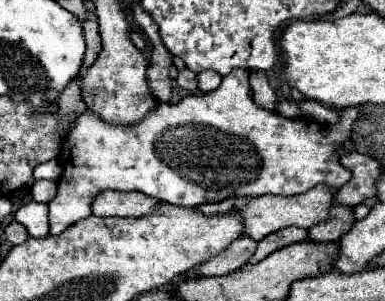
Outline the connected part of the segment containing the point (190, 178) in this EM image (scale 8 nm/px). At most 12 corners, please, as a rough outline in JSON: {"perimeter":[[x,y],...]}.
{"perimeter":[[248,70],[134,126],[61,142],[50,234],[108,188],[192,208],[352,178],[322,126],[256,106]]}

